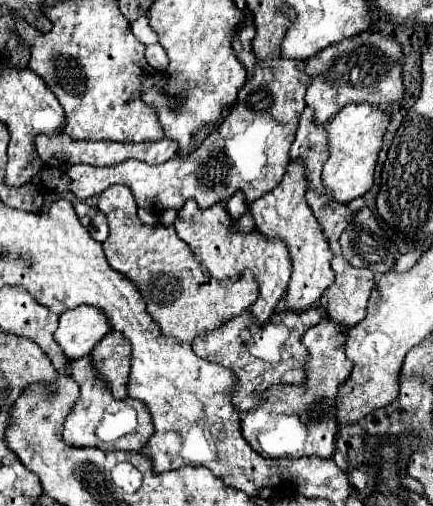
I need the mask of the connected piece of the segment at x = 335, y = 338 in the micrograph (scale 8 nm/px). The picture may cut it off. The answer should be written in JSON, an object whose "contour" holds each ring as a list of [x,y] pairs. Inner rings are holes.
{"contour":[[[322,319],[316,327],[310,327],[302,345],[308,351],[306,357],[306,381],[302,385],[272,385],[262,393],[258,407],[242,415],[242,435],[248,445],[264,457],[320,457],[330,459],[336,449],[338,417],[336,397],[340,383],[352,371],[352,361],[344,355],[342,343],[346,341],[346,329],[334,327],[328,319]]]}

